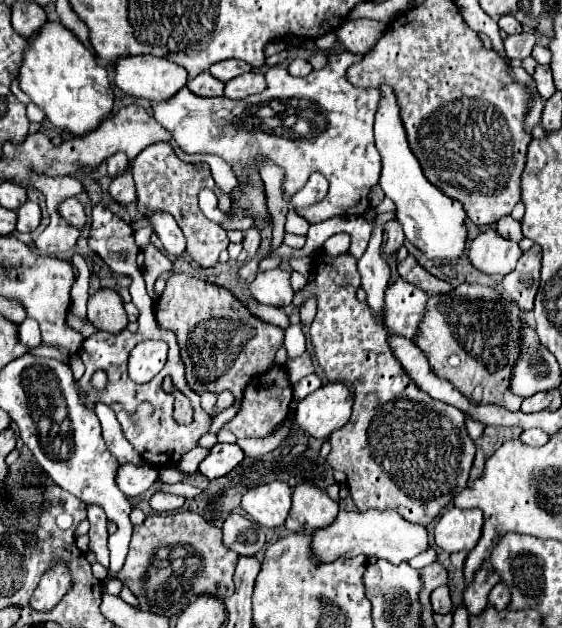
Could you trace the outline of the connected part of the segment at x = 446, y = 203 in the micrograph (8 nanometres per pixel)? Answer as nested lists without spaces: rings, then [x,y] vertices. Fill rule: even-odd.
[[[385,85],[381,87],[381,91],[383,91],[383,99],[375,117],[375,143],[377,143],[379,153],[383,155],[383,171],[381,171],[379,185],[385,191],[385,195],[395,201],[397,219],[403,225],[405,237],[433,263],[457,265],[467,245],[467,227],[465,227],[467,213],[463,213],[461,203],[455,203],[455,199],[443,195],[443,191],[439,191],[423,175],[419,161],[409,149],[393,89]]]

